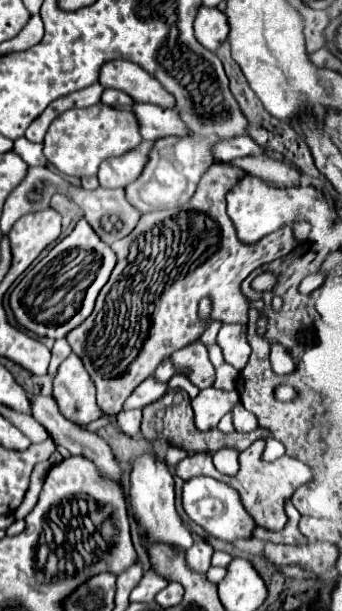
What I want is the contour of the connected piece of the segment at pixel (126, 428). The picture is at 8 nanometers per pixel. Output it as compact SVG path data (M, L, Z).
M140 409L118 413L118 427L126 435L138 435L140 433L140 421L142 421L142 411Z

